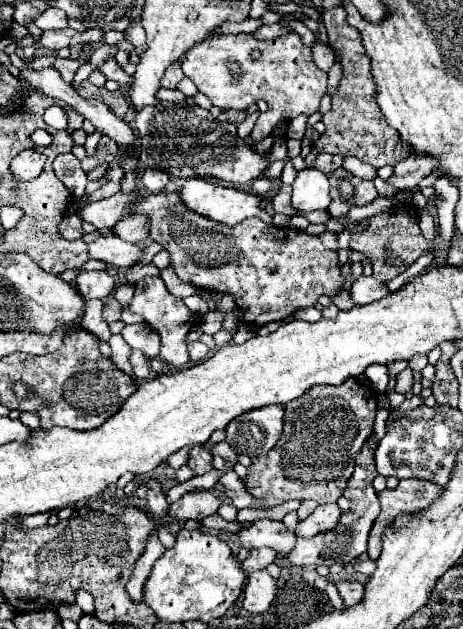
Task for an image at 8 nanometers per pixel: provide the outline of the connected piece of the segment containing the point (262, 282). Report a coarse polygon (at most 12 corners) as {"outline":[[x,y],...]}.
{"outline":[[144,195],[182,281],[236,297],[252,327],[344,287],[316,235],[236,227]]}

